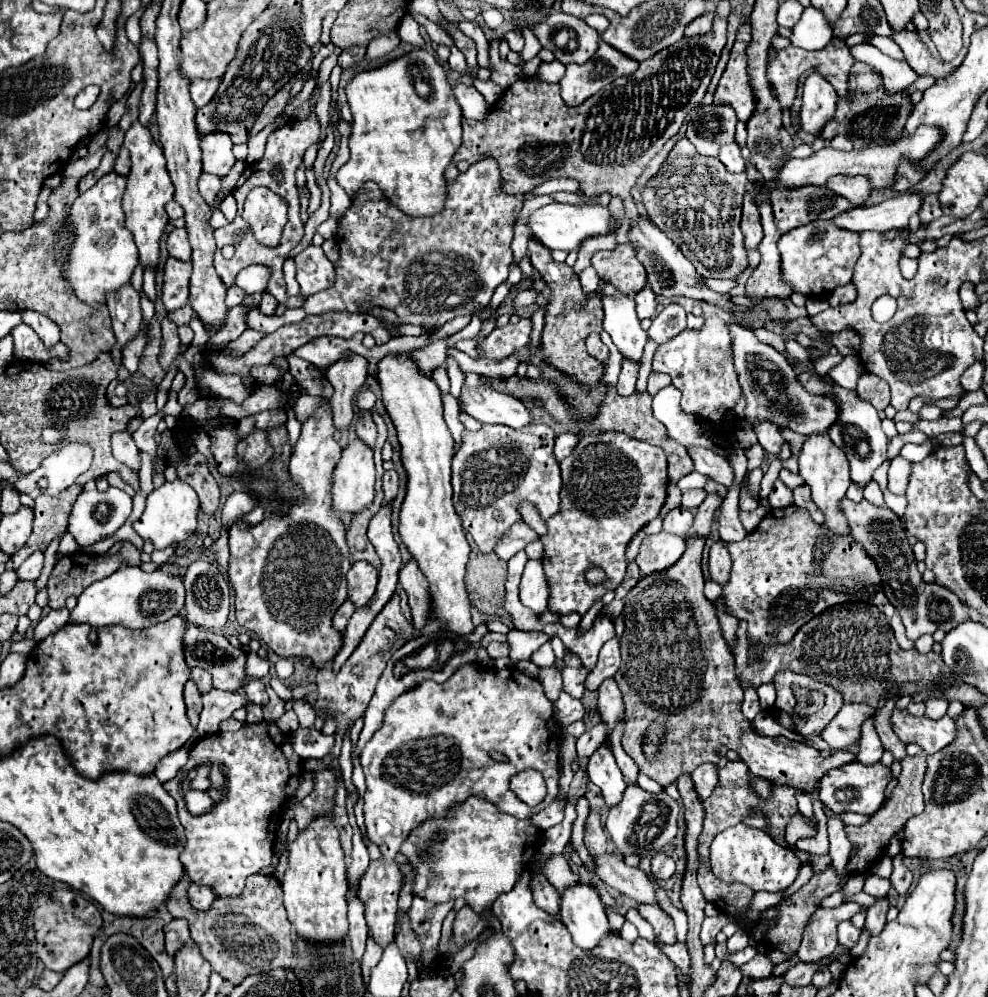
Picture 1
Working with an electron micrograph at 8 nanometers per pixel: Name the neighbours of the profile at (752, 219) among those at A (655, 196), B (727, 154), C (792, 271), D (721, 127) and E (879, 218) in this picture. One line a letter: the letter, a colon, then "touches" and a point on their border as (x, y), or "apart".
A: touches (740, 220)
B: apart
C: apart
D: apart
E: apart

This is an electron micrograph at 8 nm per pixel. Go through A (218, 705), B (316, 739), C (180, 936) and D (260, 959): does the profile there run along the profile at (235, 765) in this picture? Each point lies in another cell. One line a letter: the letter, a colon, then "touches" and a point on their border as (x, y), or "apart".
A: touches (210, 734)
B: touches (293, 750)
C: apart
D: touches (242, 889)

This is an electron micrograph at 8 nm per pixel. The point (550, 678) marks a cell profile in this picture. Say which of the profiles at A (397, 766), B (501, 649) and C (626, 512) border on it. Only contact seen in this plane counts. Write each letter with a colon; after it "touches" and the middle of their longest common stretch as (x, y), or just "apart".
A: touches (544, 692)
B: apart
C: apart

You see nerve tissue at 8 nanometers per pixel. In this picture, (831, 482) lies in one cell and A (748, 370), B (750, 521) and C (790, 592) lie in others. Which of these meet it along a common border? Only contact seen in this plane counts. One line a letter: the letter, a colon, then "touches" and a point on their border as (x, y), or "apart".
A: touches (817, 432)
B: apart
C: touches (835, 531)

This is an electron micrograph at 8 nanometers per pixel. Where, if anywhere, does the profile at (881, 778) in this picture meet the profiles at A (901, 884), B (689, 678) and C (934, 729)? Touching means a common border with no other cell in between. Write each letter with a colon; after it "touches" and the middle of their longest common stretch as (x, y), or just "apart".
A: apart
B: touches (834, 769)
C: apart

